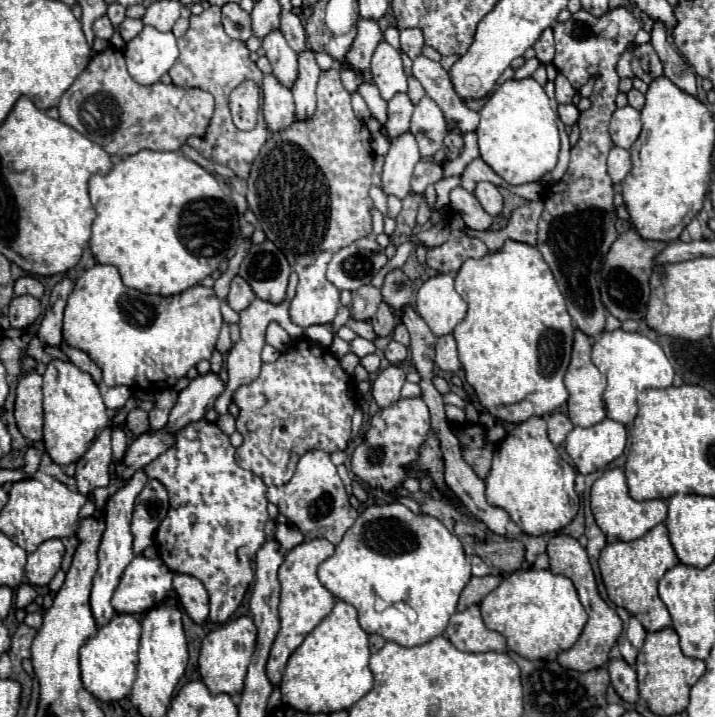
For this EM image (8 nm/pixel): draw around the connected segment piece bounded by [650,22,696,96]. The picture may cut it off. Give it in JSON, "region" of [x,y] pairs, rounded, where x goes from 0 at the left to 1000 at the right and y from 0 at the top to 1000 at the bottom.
{"region":[[[915,31],[909,50],[912,50],[909,59],[929,89],[929,106],[940,117],[945,117],[954,128],[973,134],[973,106],[971,106],[968,95],[962,92],[962,86],[951,78],[951,73],[940,61],[934,61],[931,39],[923,31]]]}

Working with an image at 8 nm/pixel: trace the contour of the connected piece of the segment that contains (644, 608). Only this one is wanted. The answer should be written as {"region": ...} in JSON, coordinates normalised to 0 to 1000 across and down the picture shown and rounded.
{"region":[[[920,731],[906,745],[901,745],[892,753],[884,756],[859,756],[850,759],[836,778],[839,801],[850,826],[850,834],[867,845],[876,848],[884,859],[890,859],[903,881],[920,881],[937,873],[937,856],[929,845],[929,840],[920,831],[920,812],[929,803],[931,795],[943,792],[948,787],[948,775],[934,753],[934,739],[929,731]]]}

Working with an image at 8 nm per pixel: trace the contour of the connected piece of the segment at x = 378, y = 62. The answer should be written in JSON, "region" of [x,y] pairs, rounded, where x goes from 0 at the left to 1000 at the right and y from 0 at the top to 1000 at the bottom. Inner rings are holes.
{"region":[[[534,56],[520,78],[520,109],[531,126],[531,134],[543,142],[554,131],[571,126],[568,103],[562,98],[562,81],[554,67]]]}

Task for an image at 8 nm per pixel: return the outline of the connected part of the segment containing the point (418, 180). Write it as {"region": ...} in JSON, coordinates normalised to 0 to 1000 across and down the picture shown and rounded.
{"region":[[[585,226],[576,245],[576,265],[590,271],[599,257],[607,257],[618,248],[618,234],[607,226]]]}

